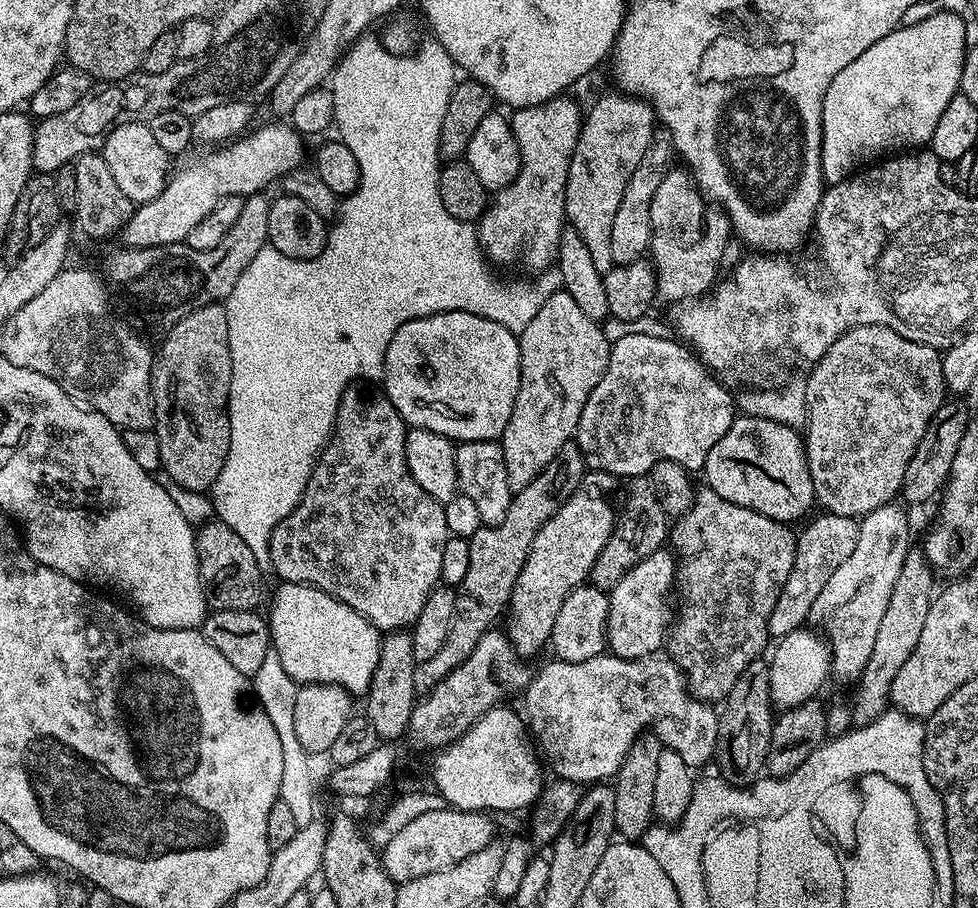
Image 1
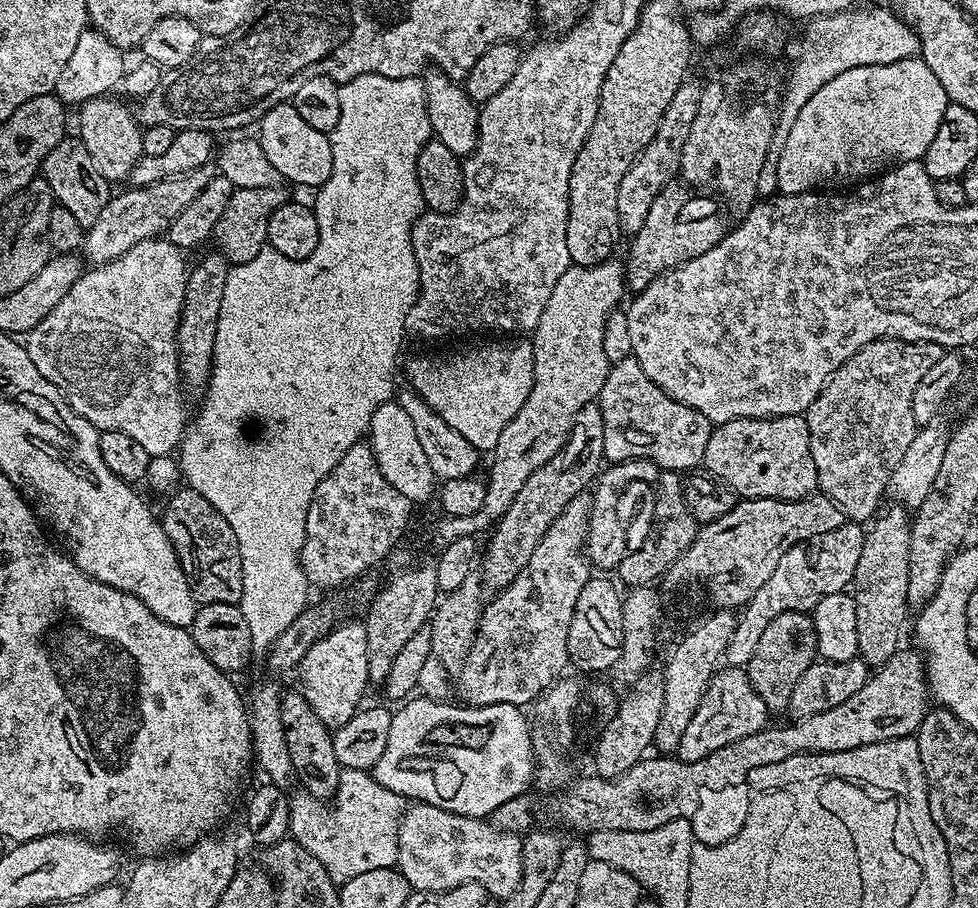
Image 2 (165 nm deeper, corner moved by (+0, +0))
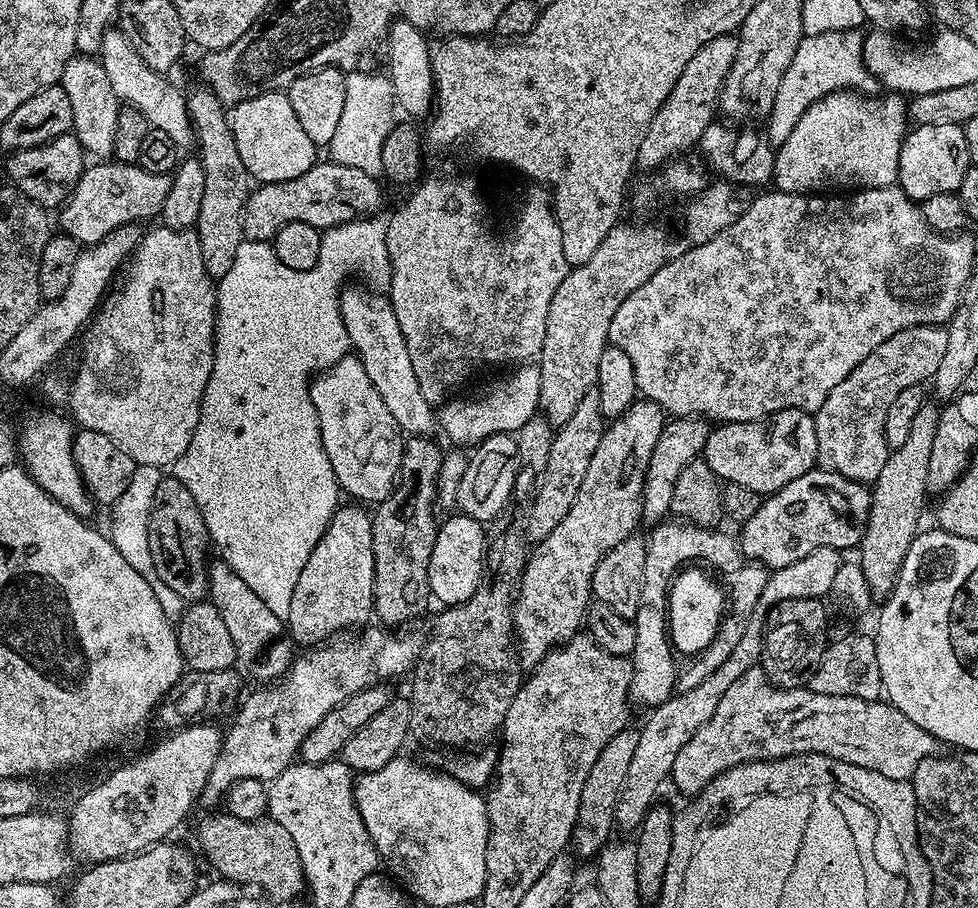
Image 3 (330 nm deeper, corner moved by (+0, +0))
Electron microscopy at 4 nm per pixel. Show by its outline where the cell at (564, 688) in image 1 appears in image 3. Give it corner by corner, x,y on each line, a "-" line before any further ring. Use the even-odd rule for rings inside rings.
757,666
746,670
744,677
738,682
734,682
734,686
730,686
730,690
726,690
726,694
722,694
722,702
718,702
718,710
714,710
714,714
710,714
710,722
706,722
706,726
702,726
702,730
698,730
698,734
694,734
694,738
690,738
690,742
686,742
686,746
682,746
682,750
678,750
678,754
674,758
670,784
673,784
678,791
685,792
688,798
696,798
703,793
700,791
707,784
711,785
715,781
717,776
720,776
723,772
729,772
729,770
738,767
740,764
749,764
755,760
777,760
783,756
801,756
807,752
826,754
830,758
838,758
842,762
850,762
854,766
862,766
866,770
874,770
878,774
886,774
886,778
911,781
914,770
918,770
918,762
937,755
938,741
929,732
922,730
922,726
914,726
914,722
910,722
910,718
906,718
906,714
902,714
902,710
898,710
890,703
873,702
863,700
862,698
854,698
853,696
818,694
807,686
801,686
799,688
777,688
775,684
768,681
768,675
766,675
764,669

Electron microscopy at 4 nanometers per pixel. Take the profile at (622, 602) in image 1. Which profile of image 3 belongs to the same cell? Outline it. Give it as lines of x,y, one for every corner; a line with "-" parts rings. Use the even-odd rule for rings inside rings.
817,466
761,499
754,518
739,529
740,551
749,561
775,570
819,548
855,549
867,528
870,510
871,491
865,485

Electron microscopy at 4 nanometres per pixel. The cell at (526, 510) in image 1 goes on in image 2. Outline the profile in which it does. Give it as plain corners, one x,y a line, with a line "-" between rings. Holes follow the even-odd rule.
593,402
578,410
578,418
574,418
572,433
562,450
558,450
558,454
554,454
550,462
538,466
538,470
534,470
534,474
526,478
526,486
518,490
518,498
510,502
510,510
506,510
506,514
502,514
502,518
491,529
487,537
488,549
485,552
483,549
482,559
478,564
479,583
484,583
489,588
489,593
503,591
510,586
510,582
514,582
514,578
518,578
522,566
530,562
530,554
538,550
538,542
542,542
550,526
554,526
554,522
566,510
566,506
570,506
572,499
581,495
585,491
584,487
588,483
589,487
599,477
604,463
602,410
599,403

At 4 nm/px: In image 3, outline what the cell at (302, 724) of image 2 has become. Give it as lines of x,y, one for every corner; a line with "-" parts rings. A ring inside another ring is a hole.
216,558
208,565
208,595
207,599
222,614
222,622
230,638
234,642
234,654
239,671
245,677
253,676
267,686
279,681
288,672
294,659
294,641
288,634
285,621
272,613
270,606
234,574
234,570
225,560

